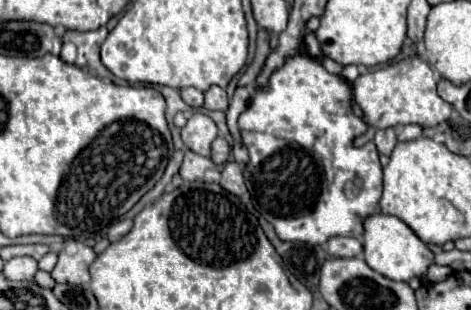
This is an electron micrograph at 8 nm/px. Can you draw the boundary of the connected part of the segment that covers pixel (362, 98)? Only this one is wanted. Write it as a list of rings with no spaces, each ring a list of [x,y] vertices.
[[[402,59],[378,71],[368,71],[360,75],[354,83],[356,103],[364,113],[364,123],[374,129],[388,129],[396,125],[420,125],[420,127],[436,127],[450,117],[452,105],[438,97],[436,79],[432,67],[420,59]]]

